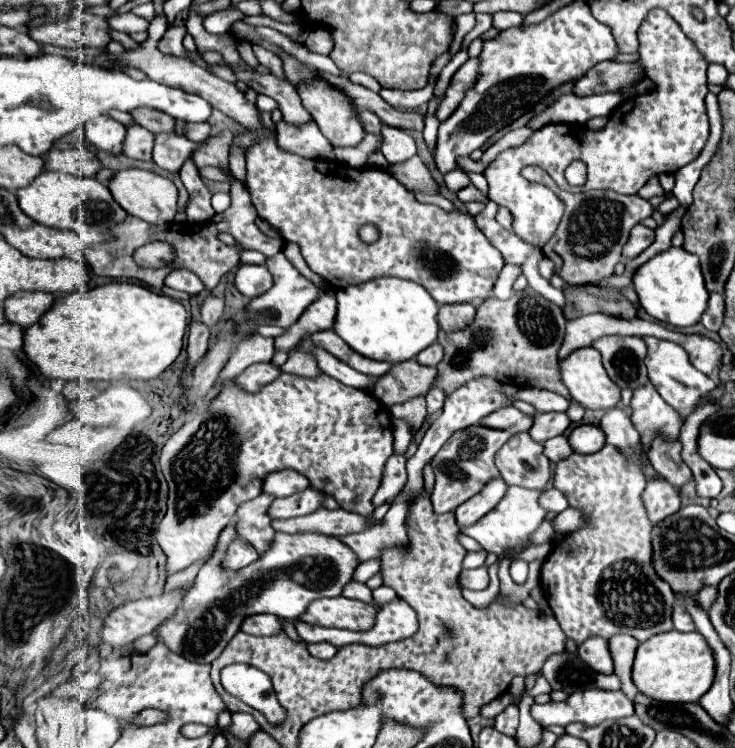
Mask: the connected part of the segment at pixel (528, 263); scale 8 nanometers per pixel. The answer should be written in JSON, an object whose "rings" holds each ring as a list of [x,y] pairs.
{"rings":[[[487,202],[487,206],[483,208],[483,212],[475,218],[479,230],[487,236],[487,240],[503,254],[507,264],[517,264],[521,266],[525,278],[529,280],[529,286],[539,292],[541,296],[545,296],[547,300],[555,302],[557,306],[565,308],[565,296],[561,290],[553,288],[549,280],[545,280],[539,274],[539,260],[543,260],[543,252],[541,248],[523,242],[521,238],[515,236],[513,230],[503,228],[495,216],[497,216],[497,204],[495,202]]]}

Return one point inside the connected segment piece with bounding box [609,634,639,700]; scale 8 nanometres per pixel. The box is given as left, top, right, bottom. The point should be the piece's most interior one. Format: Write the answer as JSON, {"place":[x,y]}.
{"place":[622,647]}

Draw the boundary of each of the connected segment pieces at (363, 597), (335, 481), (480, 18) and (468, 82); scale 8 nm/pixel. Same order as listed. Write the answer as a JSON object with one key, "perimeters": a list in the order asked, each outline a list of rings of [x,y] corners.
{"perimeters":[[[[349,582],[349,584],[345,586],[345,590],[343,590],[343,596],[345,596],[345,598],[353,598],[353,600],[361,600],[361,602],[373,606],[375,610],[381,608],[381,606],[373,600],[371,590],[369,590],[363,582]]],[[[283,372],[259,392],[243,392],[235,380],[227,380],[207,410],[187,420],[163,446],[161,470],[169,484],[167,514],[155,530],[155,538],[167,556],[165,574],[177,574],[193,562],[207,562],[215,552],[219,534],[233,520],[239,504],[259,496],[267,474],[293,468],[305,474],[315,490],[331,494],[339,508],[359,516],[373,514],[373,496],[381,484],[387,458],[393,454],[393,426],[389,410],[371,392],[355,390],[339,380],[319,374],[315,378]]],[[[477,14],[477,24],[475,24],[475,28],[473,28],[465,38],[463,38],[461,48],[467,48],[467,46],[471,44],[471,40],[483,36],[489,28],[491,28],[491,16],[489,16],[489,14]]],[[[469,58],[469,60],[453,74],[451,84],[449,84],[449,88],[447,88],[447,92],[445,92],[445,98],[441,100],[441,104],[439,104],[437,112],[435,112],[435,116],[437,116],[439,122],[447,120],[447,118],[453,114],[453,110],[455,110],[455,108],[459,106],[459,102],[463,100],[465,92],[475,84],[477,68],[479,68],[479,60],[477,60],[477,58]]]]}

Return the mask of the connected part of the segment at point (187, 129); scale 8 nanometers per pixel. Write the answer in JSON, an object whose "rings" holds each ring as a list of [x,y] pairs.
{"rings":[[[197,122],[197,124],[185,124],[183,134],[193,142],[203,142],[209,136],[209,124]]]}

